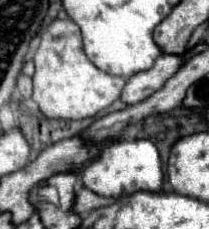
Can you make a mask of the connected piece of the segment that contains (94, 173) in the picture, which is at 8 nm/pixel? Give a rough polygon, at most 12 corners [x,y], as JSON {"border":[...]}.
{"border":[[149,139],[105,143],[81,171],[101,197],[159,193],[159,151]]}

